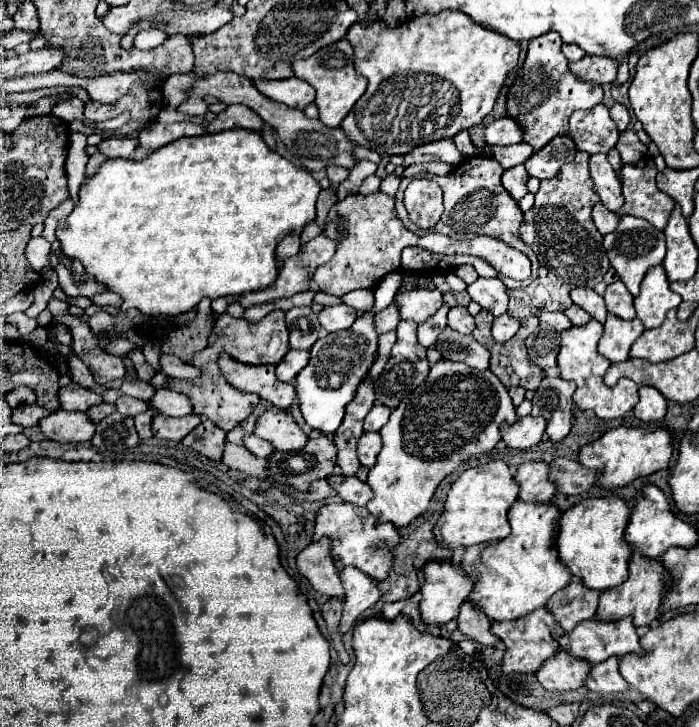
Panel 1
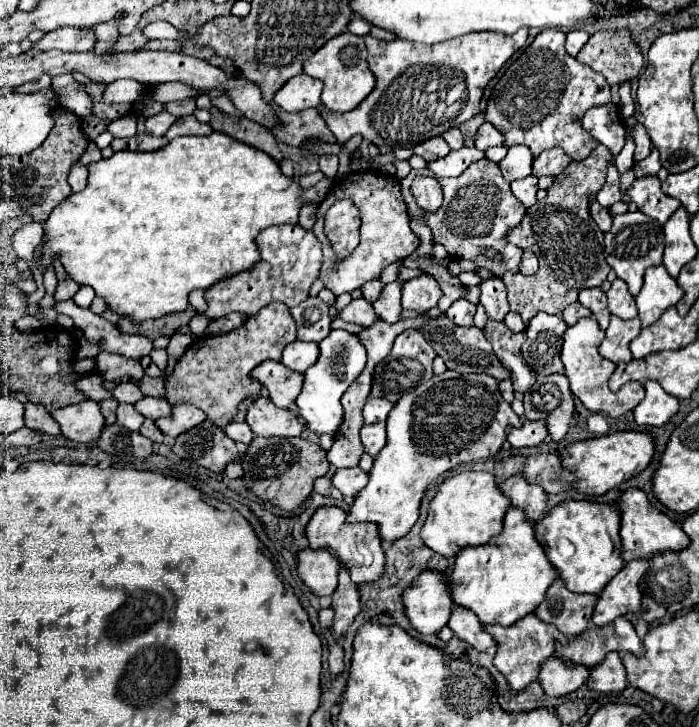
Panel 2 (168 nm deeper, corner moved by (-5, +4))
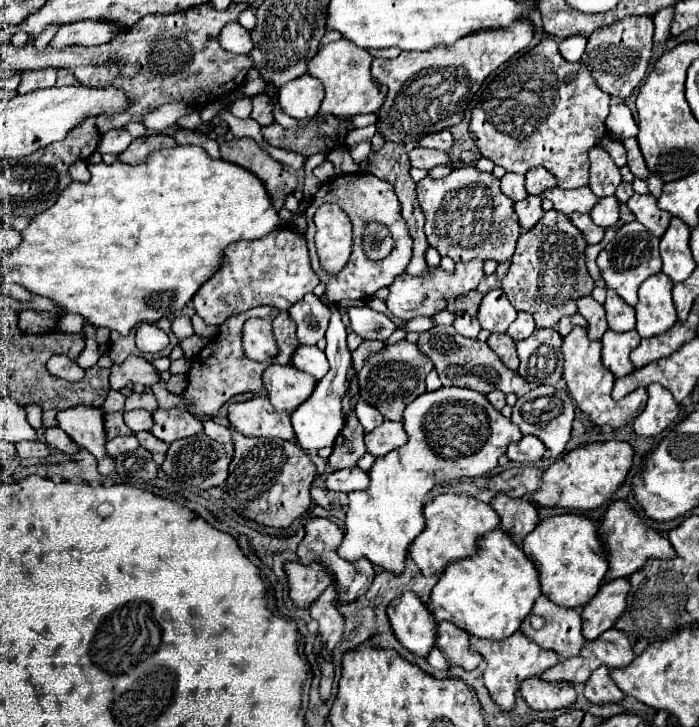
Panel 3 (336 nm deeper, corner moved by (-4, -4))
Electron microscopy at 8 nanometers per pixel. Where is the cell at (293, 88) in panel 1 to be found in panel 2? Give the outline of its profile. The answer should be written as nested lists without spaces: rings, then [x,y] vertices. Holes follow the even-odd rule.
[[[300,74],[290,78],[274,94],[274,102],[286,112],[300,112],[306,108],[316,108],[320,104],[320,94],[322,94],[322,82],[308,74]]]

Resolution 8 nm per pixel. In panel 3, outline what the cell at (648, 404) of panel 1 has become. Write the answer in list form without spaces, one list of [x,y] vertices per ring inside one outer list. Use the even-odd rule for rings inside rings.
[[[651,384],[647,388],[649,400],[645,410],[635,418],[633,426],[639,436],[657,436],[665,428],[669,428],[679,414],[679,404],[673,400],[671,392],[659,384]]]

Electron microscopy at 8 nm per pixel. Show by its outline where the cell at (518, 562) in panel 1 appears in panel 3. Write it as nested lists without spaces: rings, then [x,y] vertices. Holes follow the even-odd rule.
[[[497,528],[479,538],[477,552],[471,558],[453,562],[445,568],[431,590],[427,608],[435,622],[453,622],[477,638],[503,640],[519,630],[539,596],[539,574],[535,564],[513,544],[509,534]]]

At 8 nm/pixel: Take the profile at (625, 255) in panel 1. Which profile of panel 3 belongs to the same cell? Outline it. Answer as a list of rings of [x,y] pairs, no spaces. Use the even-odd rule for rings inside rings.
[[[639,222],[625,224],[619,228],[615,238],[599,252],[597,266],[601,270],[601,276],[607,284],[607,288],[613,288],[629,306],[637,304],[637,290],[643,280],[657,274],[661,270],[661,256],[659,256],[659,238],[655,238],[651,232],[643,228]]]

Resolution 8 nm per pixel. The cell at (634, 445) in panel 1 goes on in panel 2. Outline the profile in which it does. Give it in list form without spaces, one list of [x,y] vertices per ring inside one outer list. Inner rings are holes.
[[[614,432],[608,436],[588,438],[582,442],[574,442],[566,446],[562,452],[562,464],[566,468],[572,468],[576,474],[574,488],[588,494],[588,496],[600,496],[606,494],[612,488],[618,488],[622,482],[626,482],[628,476],[634,476],[648,468],[648,464],[654,458],[654,438],[650,432]]]

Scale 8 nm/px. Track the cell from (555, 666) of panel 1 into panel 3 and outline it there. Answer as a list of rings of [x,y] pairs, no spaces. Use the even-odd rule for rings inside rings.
[[[527,678],[521,684],[519,694],[533,710],[561,710],[571,706],[577,698],[573,684],[567,682],[547,684],[541,678]]]

